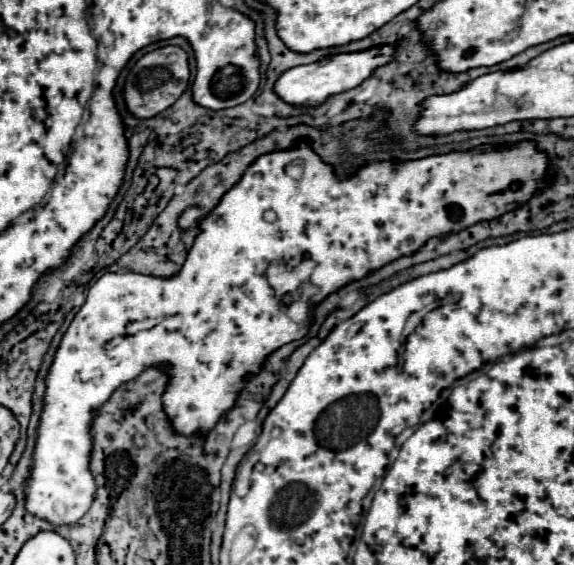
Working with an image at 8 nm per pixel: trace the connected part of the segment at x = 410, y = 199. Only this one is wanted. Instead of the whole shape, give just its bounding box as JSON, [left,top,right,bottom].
[24,141,548,525]

